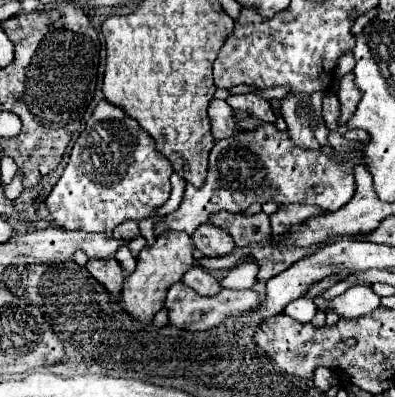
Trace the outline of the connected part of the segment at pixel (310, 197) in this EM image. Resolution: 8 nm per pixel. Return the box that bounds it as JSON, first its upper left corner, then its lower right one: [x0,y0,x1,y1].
[154,124,354,236]

